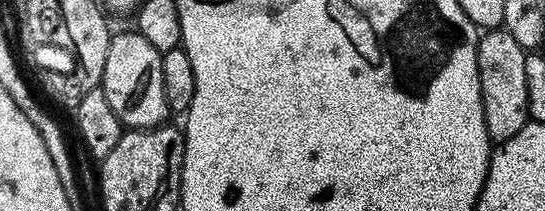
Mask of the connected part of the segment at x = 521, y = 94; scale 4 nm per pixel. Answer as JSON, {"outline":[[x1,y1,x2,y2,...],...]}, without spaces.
{"outline":[[504,27,486,31,477,41,477,65,481,79,481,97,485,111,485,125,490,141,500,142,515,138,519,130,529,123,527,106,527,73,525,58,527,49,519,46]]}

